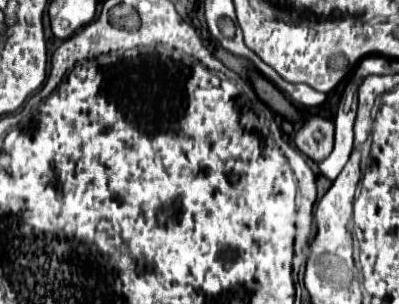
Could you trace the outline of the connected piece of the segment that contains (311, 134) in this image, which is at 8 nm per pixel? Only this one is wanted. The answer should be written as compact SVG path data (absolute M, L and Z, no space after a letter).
M317 115L307 117L295 135L295 145L303 155L321 163L333 149L333 123Z

